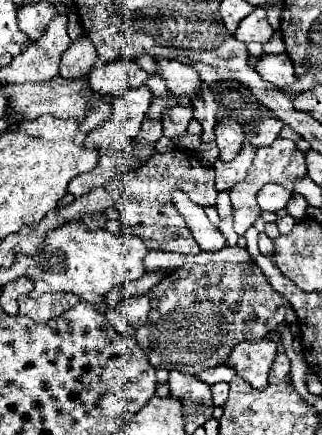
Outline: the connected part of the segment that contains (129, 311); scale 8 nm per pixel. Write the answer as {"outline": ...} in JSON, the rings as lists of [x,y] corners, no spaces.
{"outline":[[[141,295],[141,297],[129,297],[123,299],[119,303],[119,311],[125,317],[127,323],[131,323],[131,327],[139,327],[147,321],[147,313],[149,313],[149,297]]]}

